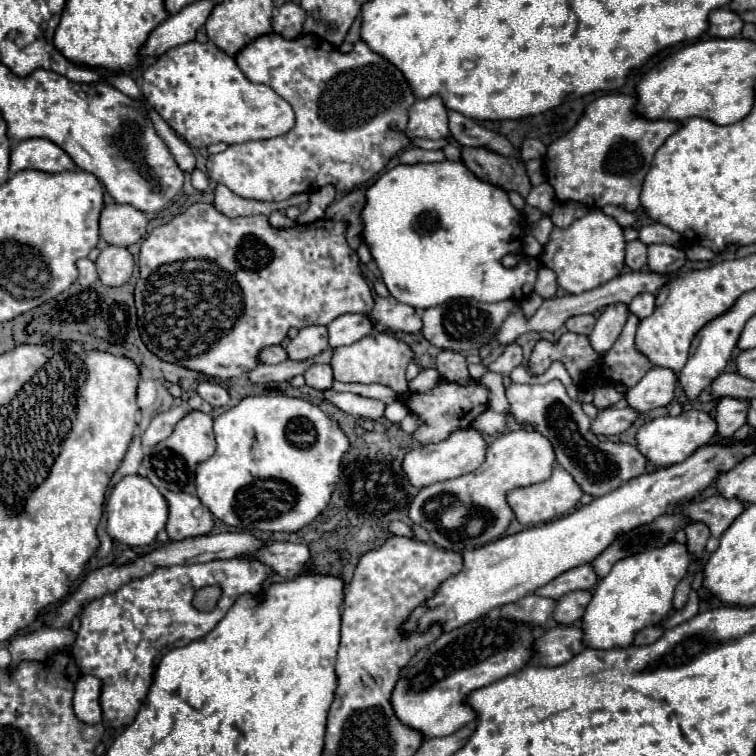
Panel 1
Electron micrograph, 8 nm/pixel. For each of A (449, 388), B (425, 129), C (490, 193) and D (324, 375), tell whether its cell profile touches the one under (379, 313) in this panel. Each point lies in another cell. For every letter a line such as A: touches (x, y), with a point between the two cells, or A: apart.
A: apart
B: apart
C: touches (405, 303)
D: apart

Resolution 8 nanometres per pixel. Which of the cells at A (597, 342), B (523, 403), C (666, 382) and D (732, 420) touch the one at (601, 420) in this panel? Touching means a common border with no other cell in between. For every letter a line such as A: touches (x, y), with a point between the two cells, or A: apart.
A: apart
B: touches (591, 431)
C: touches (632, 408)
D: apart

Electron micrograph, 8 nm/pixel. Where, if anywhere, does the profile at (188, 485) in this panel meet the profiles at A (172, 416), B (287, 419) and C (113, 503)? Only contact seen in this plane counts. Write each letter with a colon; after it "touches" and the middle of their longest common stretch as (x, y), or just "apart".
A: touches (171, 433)
B: touches (209, 457)
C: touches (152, 482)

